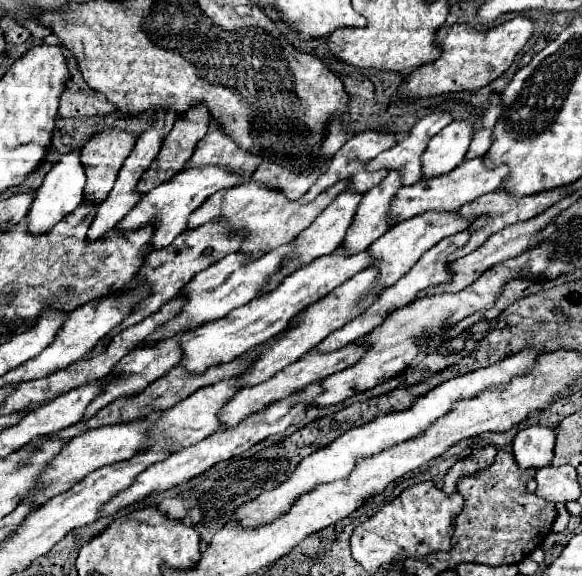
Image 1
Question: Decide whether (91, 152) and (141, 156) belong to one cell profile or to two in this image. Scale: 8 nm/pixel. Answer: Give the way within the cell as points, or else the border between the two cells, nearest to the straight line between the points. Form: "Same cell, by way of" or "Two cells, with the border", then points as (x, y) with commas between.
Two cells, with the border (98, 203), (106, 200), (109, 192), (113, 189), (119, 170), (127, 156), (133, 151), (138, 135)

